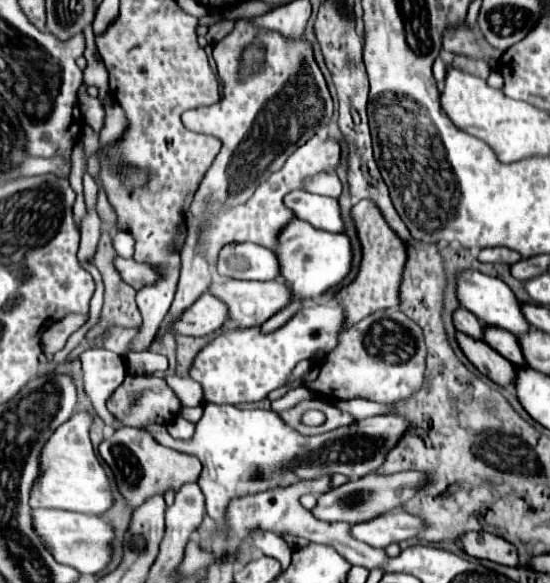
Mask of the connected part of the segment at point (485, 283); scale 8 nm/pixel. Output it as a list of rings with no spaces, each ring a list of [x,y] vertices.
[[[464,269],[456,275],[456,297],[458,297],[458,303],[470,313],[474,313],[482,325],[496,325],[506,331],[512,331],[514,335],[522,335],[524,331],[530,329],[530,325],[526,323],[520,311],[518,299],[510,291],[510,287],[498,277],[490,277],[474,269]]]

